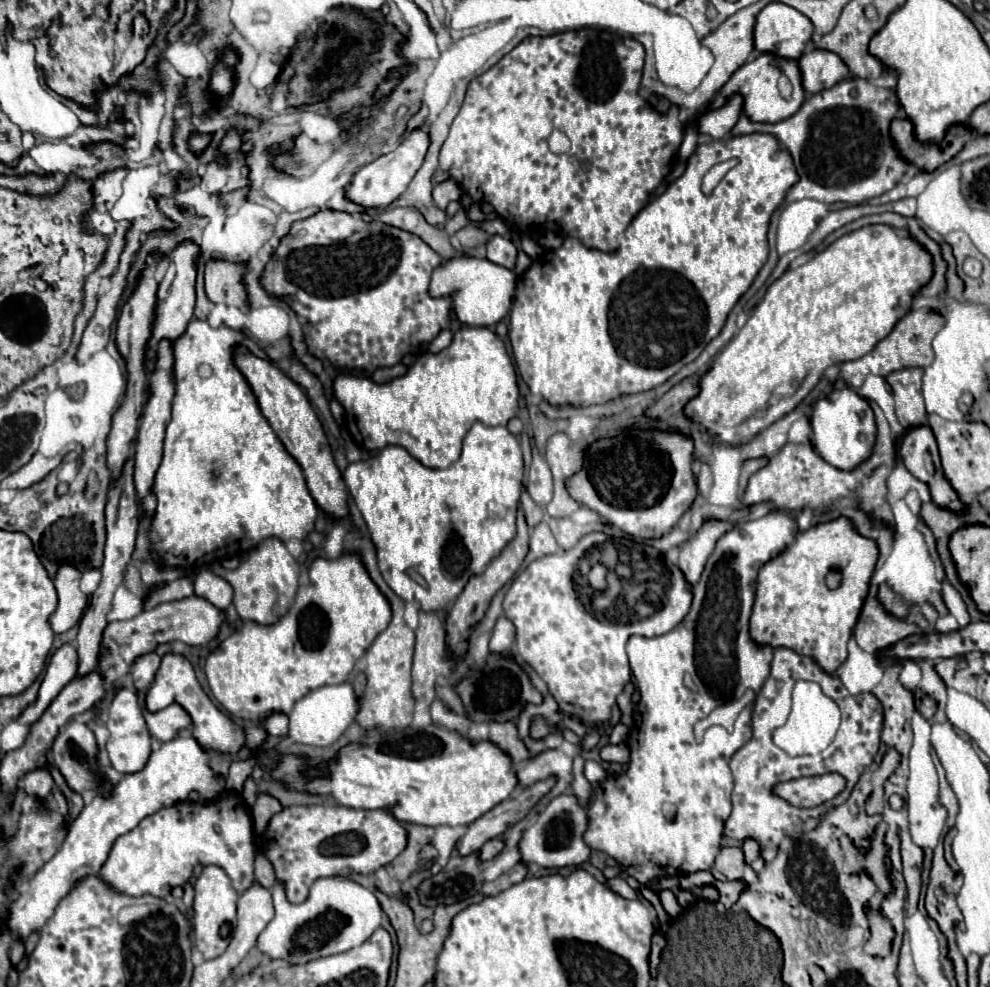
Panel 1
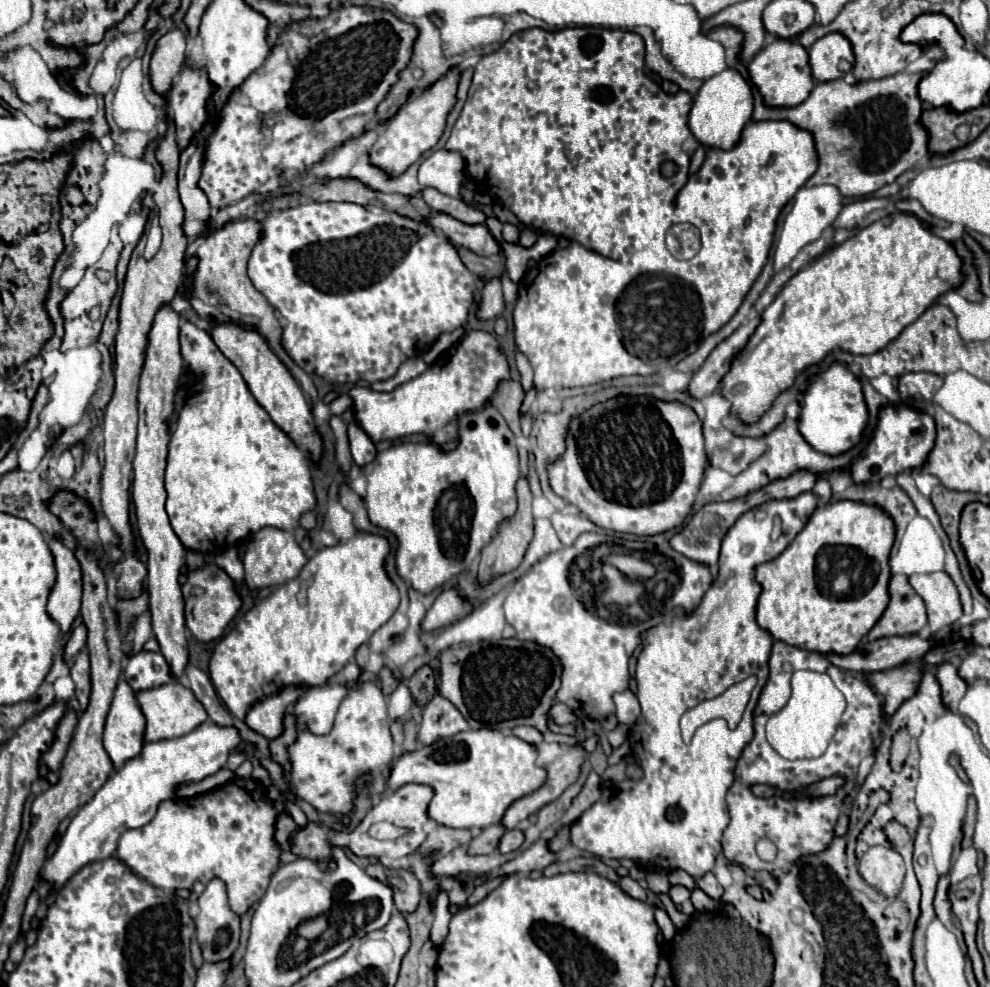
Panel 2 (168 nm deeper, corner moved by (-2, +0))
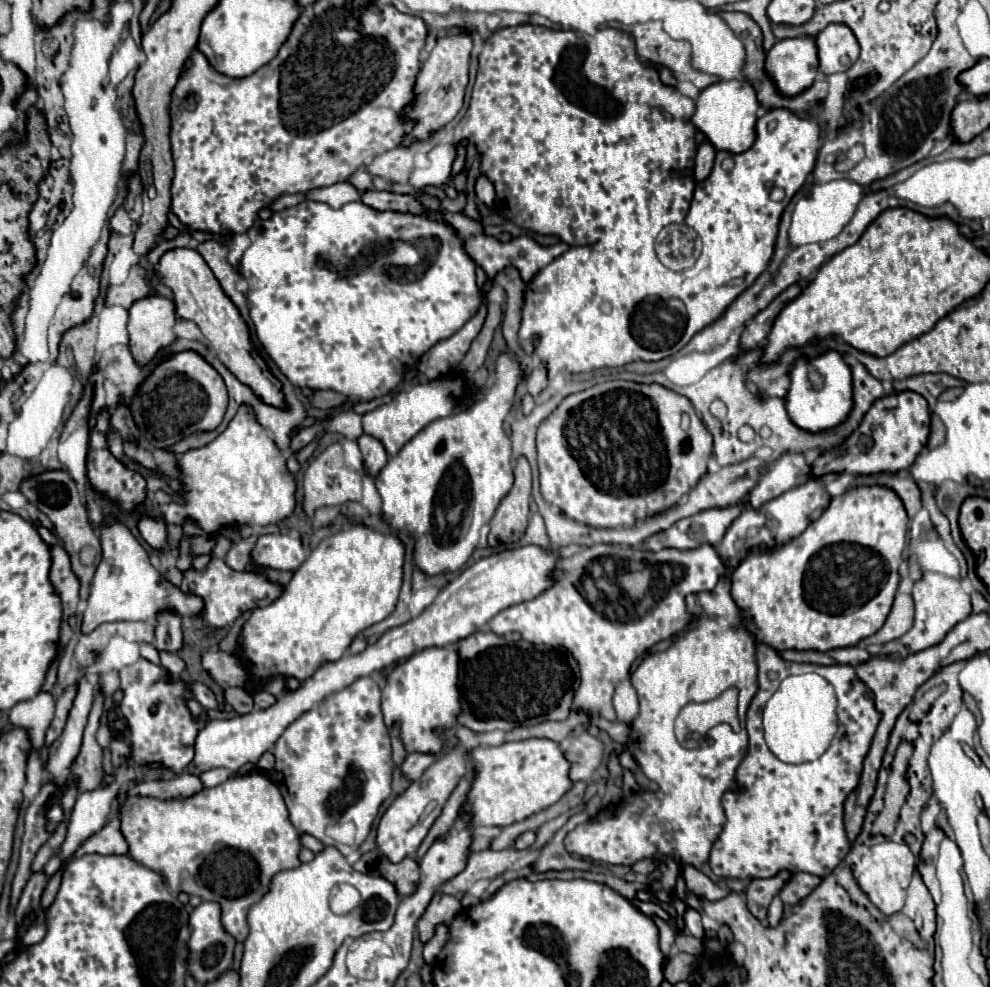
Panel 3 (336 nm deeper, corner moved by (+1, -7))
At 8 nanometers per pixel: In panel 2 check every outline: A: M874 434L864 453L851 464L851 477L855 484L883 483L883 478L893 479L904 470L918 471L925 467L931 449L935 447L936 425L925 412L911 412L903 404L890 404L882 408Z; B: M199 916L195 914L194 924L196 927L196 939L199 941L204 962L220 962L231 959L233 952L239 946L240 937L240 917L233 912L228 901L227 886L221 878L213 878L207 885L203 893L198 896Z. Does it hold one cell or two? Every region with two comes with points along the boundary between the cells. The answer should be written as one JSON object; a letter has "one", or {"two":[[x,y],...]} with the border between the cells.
{"A":"one","B":"one"}

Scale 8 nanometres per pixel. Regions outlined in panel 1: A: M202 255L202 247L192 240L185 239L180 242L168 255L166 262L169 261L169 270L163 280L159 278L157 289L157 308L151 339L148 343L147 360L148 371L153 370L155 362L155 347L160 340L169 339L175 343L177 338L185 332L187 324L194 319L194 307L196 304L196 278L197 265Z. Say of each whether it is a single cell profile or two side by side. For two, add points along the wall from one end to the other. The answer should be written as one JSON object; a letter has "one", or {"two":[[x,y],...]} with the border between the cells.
{"A":"one"}

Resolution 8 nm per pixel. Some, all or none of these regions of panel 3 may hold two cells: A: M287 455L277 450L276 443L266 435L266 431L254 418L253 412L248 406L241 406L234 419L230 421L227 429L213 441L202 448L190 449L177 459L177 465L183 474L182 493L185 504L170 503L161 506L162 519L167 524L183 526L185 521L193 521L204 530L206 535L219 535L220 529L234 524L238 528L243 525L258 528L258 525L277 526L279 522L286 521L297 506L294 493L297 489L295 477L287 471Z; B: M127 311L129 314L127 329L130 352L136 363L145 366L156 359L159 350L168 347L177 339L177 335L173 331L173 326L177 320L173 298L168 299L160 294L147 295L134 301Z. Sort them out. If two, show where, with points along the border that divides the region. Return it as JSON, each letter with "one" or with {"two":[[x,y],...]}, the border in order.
{"A":"one","B":"one"}

